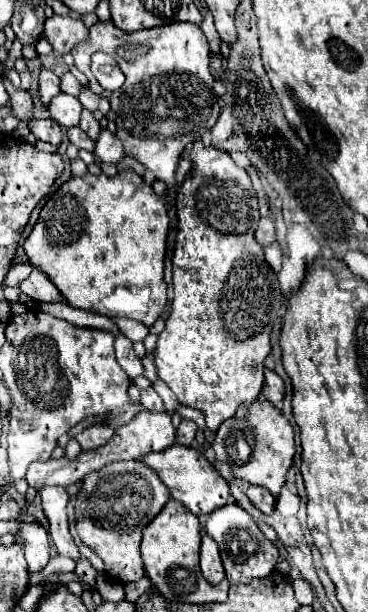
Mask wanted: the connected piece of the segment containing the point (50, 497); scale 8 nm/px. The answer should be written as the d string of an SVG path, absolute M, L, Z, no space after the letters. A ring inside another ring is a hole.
M47 486L39 490L43 514L49 520L49 536L57 546L59 556L67 556L73 560L81 558L81 552L77 544L73 542L73 536L67 528L67 502L69 494L63 486Z

